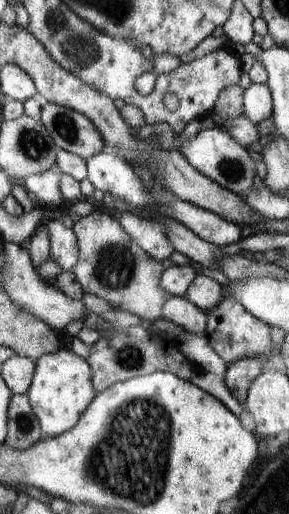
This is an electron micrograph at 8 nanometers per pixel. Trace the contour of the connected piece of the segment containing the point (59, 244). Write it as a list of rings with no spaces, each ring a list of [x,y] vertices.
[[[54,220],[47,224],[49,234],[50,258],[63,271],[73,271],[79,262],[79,248],[75,234],[66,228],[61,220]]]

